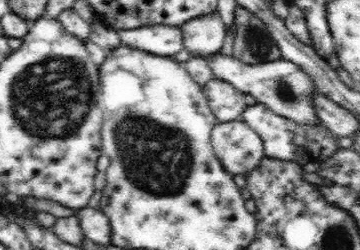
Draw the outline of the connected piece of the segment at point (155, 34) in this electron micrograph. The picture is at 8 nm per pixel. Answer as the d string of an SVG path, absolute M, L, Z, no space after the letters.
M157 23L127 31L120 31L121 41L137 48L151 50L164 56L173 56L184 48L185 32L182 25Z

